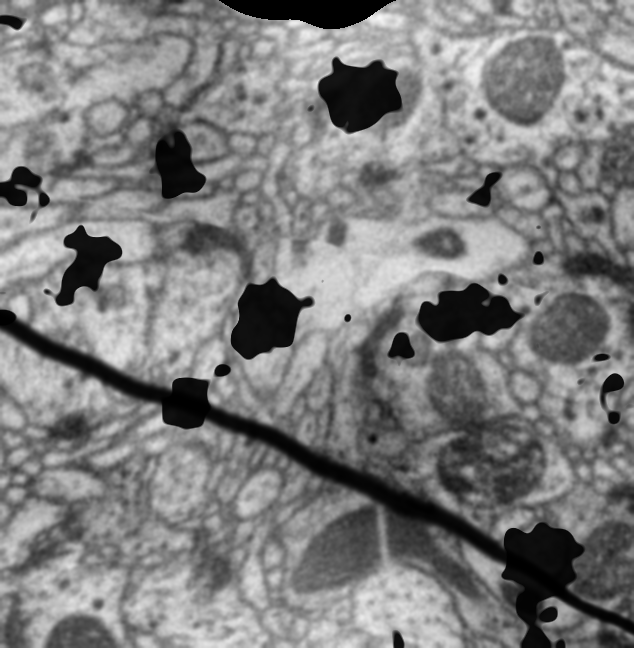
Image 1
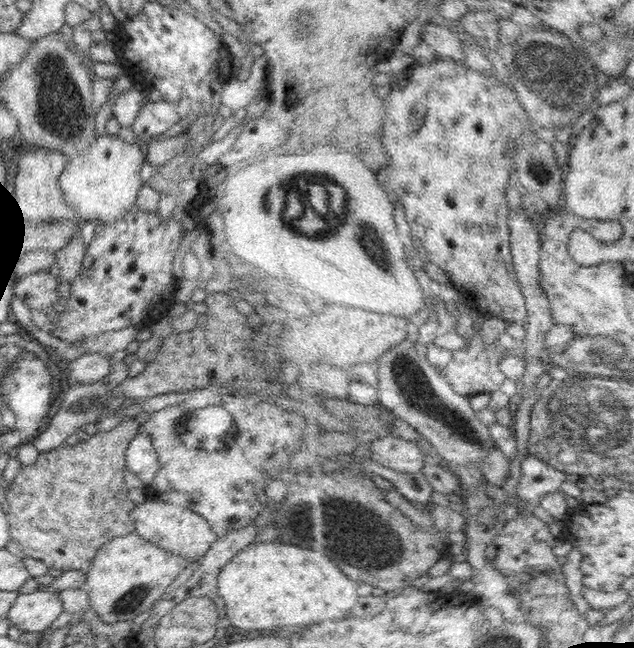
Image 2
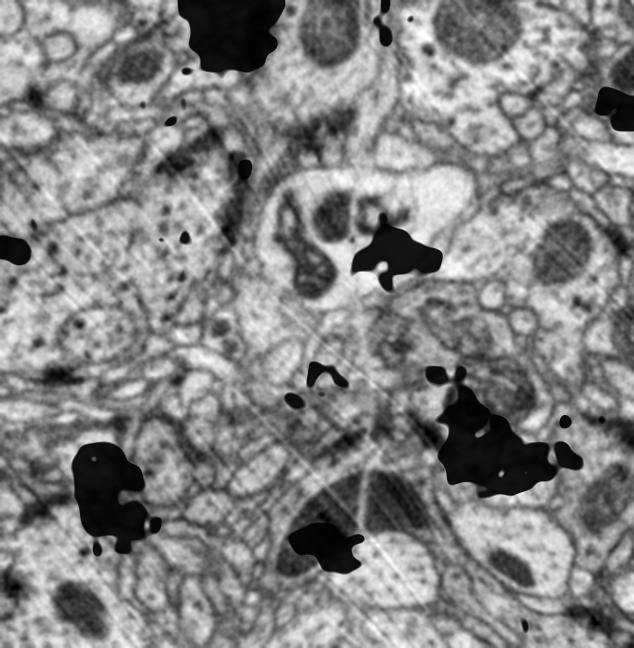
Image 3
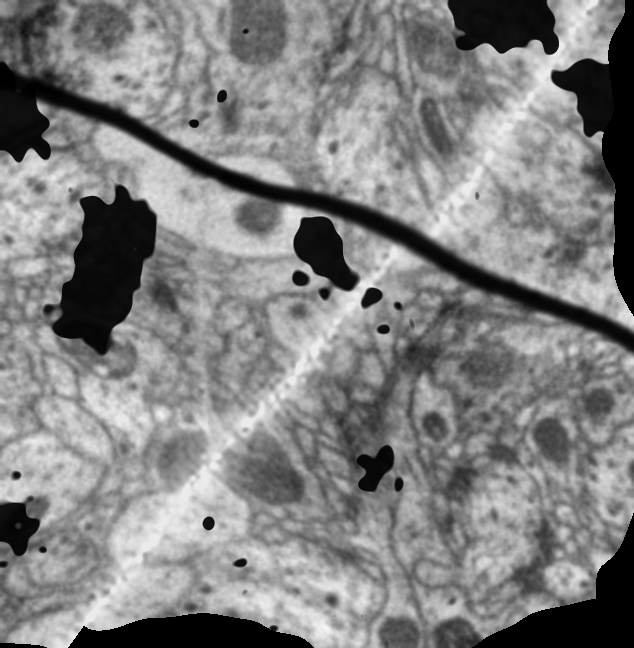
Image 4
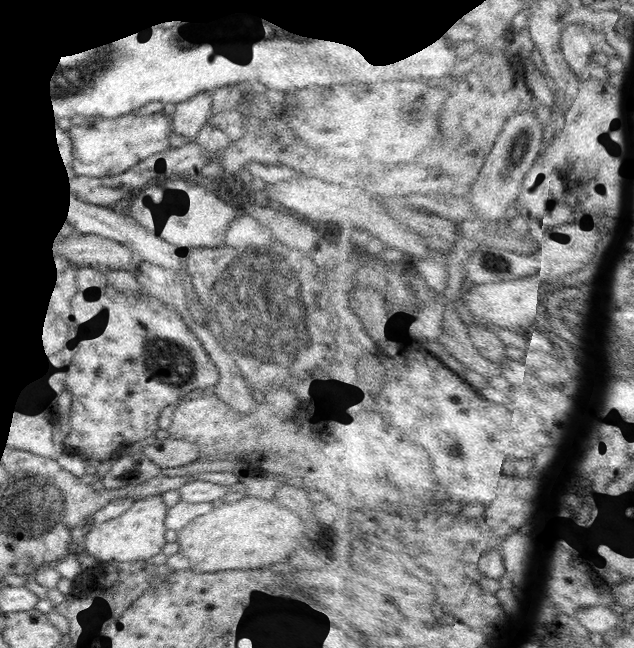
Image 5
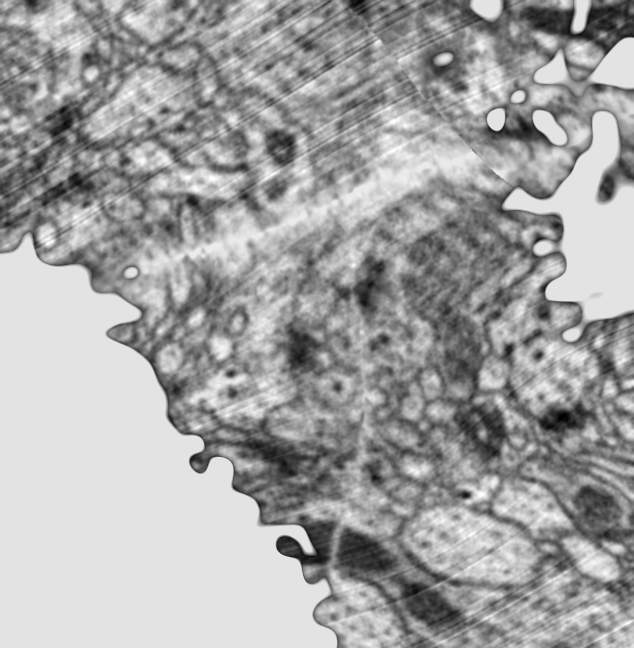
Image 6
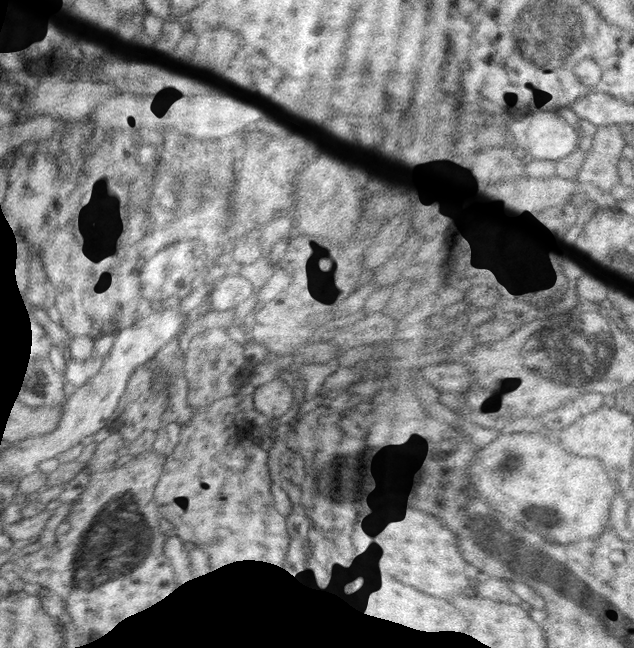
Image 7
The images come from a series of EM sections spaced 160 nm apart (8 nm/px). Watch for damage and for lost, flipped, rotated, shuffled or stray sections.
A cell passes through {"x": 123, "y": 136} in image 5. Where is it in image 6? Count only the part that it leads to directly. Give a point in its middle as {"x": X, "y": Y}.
{"x": 630, "y": 144}

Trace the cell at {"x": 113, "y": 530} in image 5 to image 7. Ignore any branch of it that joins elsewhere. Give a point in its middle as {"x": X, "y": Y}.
{"x": 608, "y": 434}

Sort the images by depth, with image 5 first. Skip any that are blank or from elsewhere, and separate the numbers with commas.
5, 6, 7, 1, 3, 4, 2

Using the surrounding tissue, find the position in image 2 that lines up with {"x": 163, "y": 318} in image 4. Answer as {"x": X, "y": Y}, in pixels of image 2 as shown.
{"x": 265, "y": 370}

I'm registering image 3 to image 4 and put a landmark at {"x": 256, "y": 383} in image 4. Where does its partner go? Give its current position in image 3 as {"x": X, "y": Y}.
{"x": 315, "y": 430}

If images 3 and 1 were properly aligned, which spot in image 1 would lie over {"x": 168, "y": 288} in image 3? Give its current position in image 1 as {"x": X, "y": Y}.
{"x": 180, "y": 355}

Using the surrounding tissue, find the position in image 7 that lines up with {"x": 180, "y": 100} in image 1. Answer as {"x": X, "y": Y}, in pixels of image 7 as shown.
{"x": 198, "y": 6}

